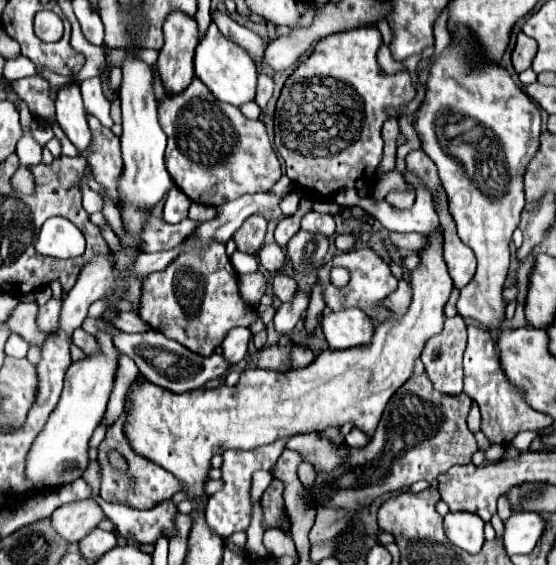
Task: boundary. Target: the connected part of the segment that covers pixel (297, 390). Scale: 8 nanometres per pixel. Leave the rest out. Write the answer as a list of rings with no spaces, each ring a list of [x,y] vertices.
[[[431,235],[431,247],[419,253],[421,265],[411,271],[411,287],[413,287],[413,303],[409,311],[395,319],[385,321],[375,327],[373,341],[365,347],[353,347],[345,351],[323,351],[317,359],[305,369],[293,371],[265,371],[265,369],[247,369],[241,373],[241,379],[235,387],[215,387],[215,389],[195,389],[187,393],[171,393],[163,391],[163,387],[155,387],[153,383],[137,383],[131,395],[133,409],[127,417],[125,435],[131,441],[133,449],[167,469],[183,483],[183,491],[187,499],[201,499],[207,503],[205,481],[211,469],[211,455],[217,455],[225,449],[253,449],[259,445],[273,443],[277,437],[291,437],[297,433],[325,431],[331,425],[345,425],[351,421],[355,427],[373,437],[375,427],[383,415],[383,409],[391,395],[413,375],[413,363],[421,355],[429,337],[437,335],[443,329],[443,305],[449,299],[453,289],[453,281],[447,273],[447,265],[443,263],[443,239],[439,235]]]

